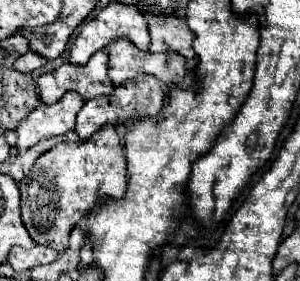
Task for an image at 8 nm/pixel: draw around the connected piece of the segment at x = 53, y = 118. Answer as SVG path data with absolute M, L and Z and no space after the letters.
M66 94L66 98L62 98L62 102L56 102L54 106L40 104L36 110L32 110L16 128L18 154L36 146L42 138L64 136L66 132L74 130L76 114L82 104L84 102L82 98L78 98L78 94Z

